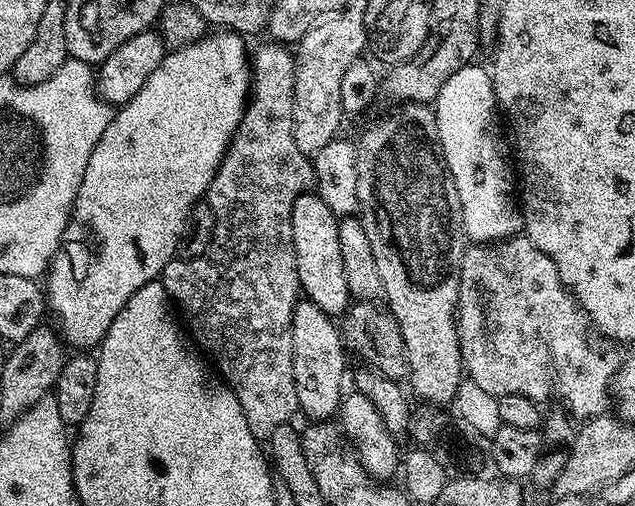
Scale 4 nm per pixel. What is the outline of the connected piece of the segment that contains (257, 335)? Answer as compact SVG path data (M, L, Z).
M266 41L258 52L253 52L252 90L246 111L204 196L214 214L214 236L208 249L191 259L171 259L160 276L173 306L190 318L188 331L193 342L212 363L214 358L217 374L234 390L240 409L244 409L248 429L260 441L269 440L272 429L280 422L278 387L288 383L288 357L292 353L290 326L294 305L300 298L292 241L292 205L296 205L296 197L307 194L315 186L311 156L303 153L296 145L296 137L292 137L296 59L286 51L289 50L283 44Z

